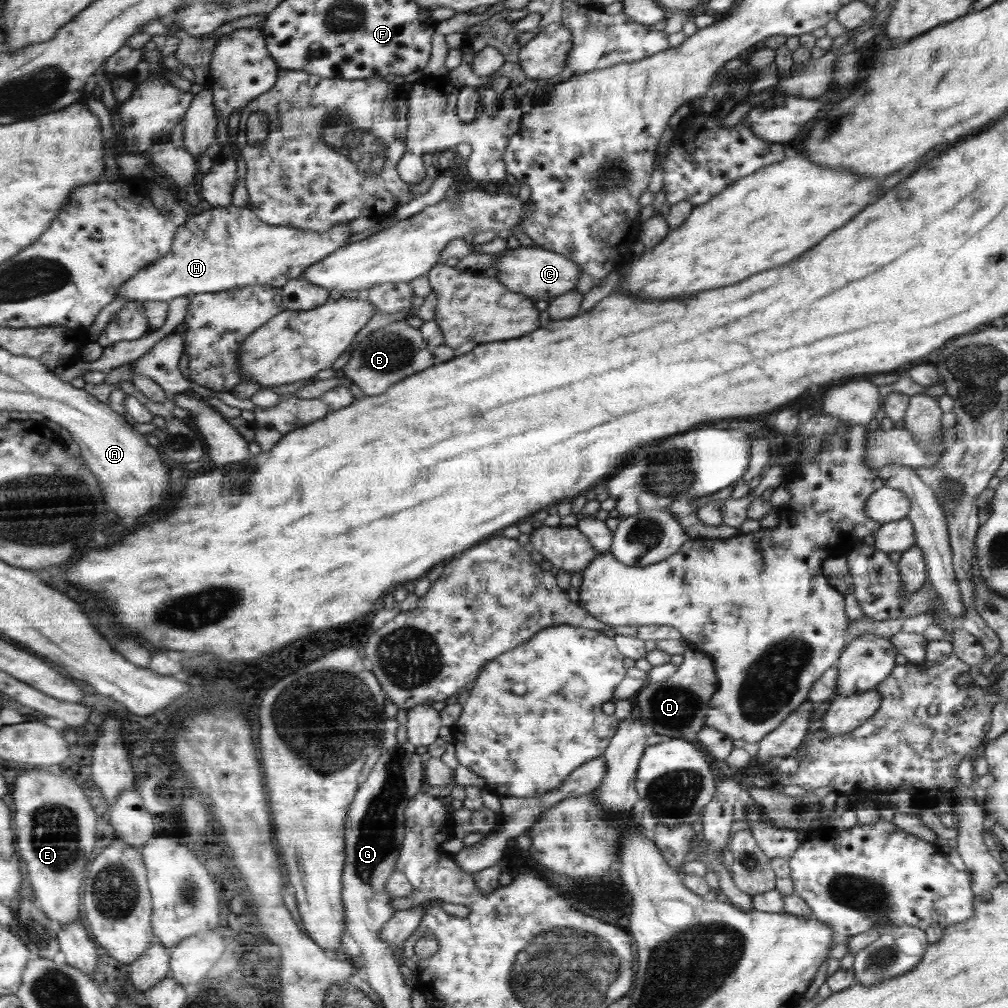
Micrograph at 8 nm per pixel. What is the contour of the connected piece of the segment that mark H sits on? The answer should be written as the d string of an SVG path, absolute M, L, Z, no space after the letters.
M232 204L227 207L217 207L205 213L191 214L186 225L180 227L172 252L129 280L116 299L171 302L179 296L193 297L202 293L230 291L231 288L247 287L248 285L272 285L282 288L288 280L300 277L308 268L357 238L360 237L352 234L349 223L336 224L328 232L312 232L312 230L302 228L268 224L266 221L260 220L255 215L255 211L248 206L238 207Z

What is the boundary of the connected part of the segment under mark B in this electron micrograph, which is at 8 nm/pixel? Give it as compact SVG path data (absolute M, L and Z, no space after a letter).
M405 320L374 330L358 343L342 370L344 376L350 378L354 385L358 385L365 396L380 395L384 390L393 387L392 384L432 367L434 364L432 350L434 347L423 340L419 330L410 327Z

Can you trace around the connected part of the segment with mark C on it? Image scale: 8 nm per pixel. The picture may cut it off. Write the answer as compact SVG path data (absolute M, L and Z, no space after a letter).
M534 245L533 247L506 248L498 252L496 265L498 267L499 280L514 292L524 293L524 296L533 299L550 302L566 292L576 291L579 286L582 269L576 261L562 256L552 249L544 249Z

